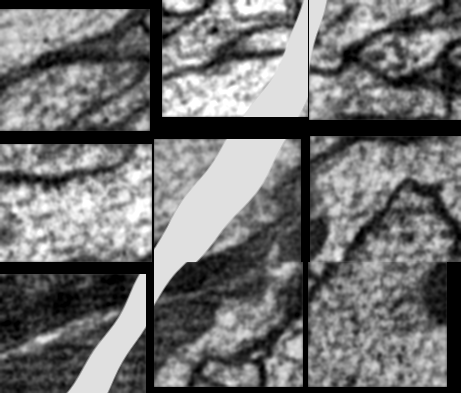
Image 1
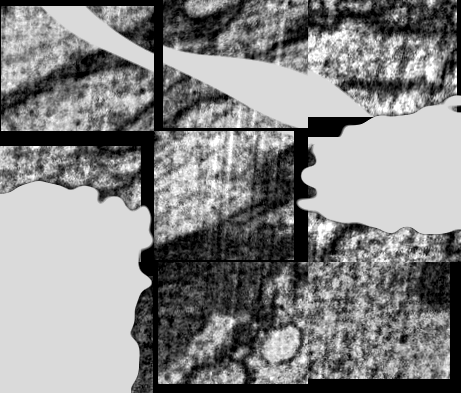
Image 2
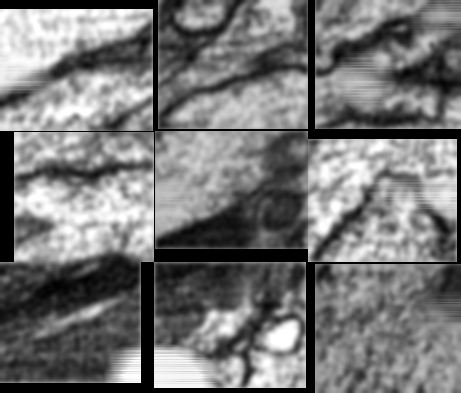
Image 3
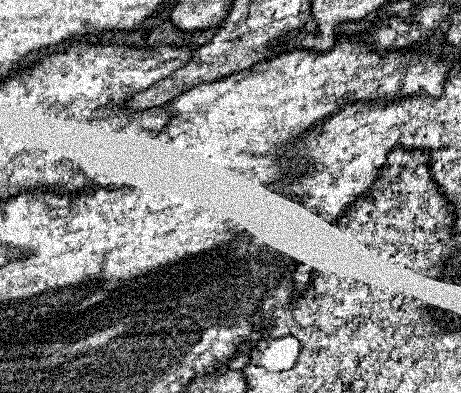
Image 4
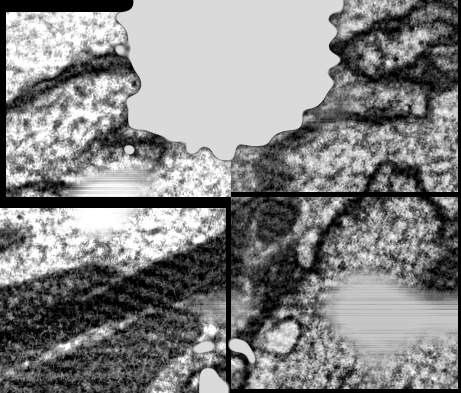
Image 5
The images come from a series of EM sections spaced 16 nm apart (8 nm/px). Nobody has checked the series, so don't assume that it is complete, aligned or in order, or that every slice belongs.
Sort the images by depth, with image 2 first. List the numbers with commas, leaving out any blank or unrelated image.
2, 4, 3, 5, 1

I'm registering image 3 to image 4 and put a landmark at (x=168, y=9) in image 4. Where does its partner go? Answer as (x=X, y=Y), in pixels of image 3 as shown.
(x=171, y=9)

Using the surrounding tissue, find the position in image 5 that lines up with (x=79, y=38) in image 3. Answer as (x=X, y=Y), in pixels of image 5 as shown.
(x=85, y=42)

